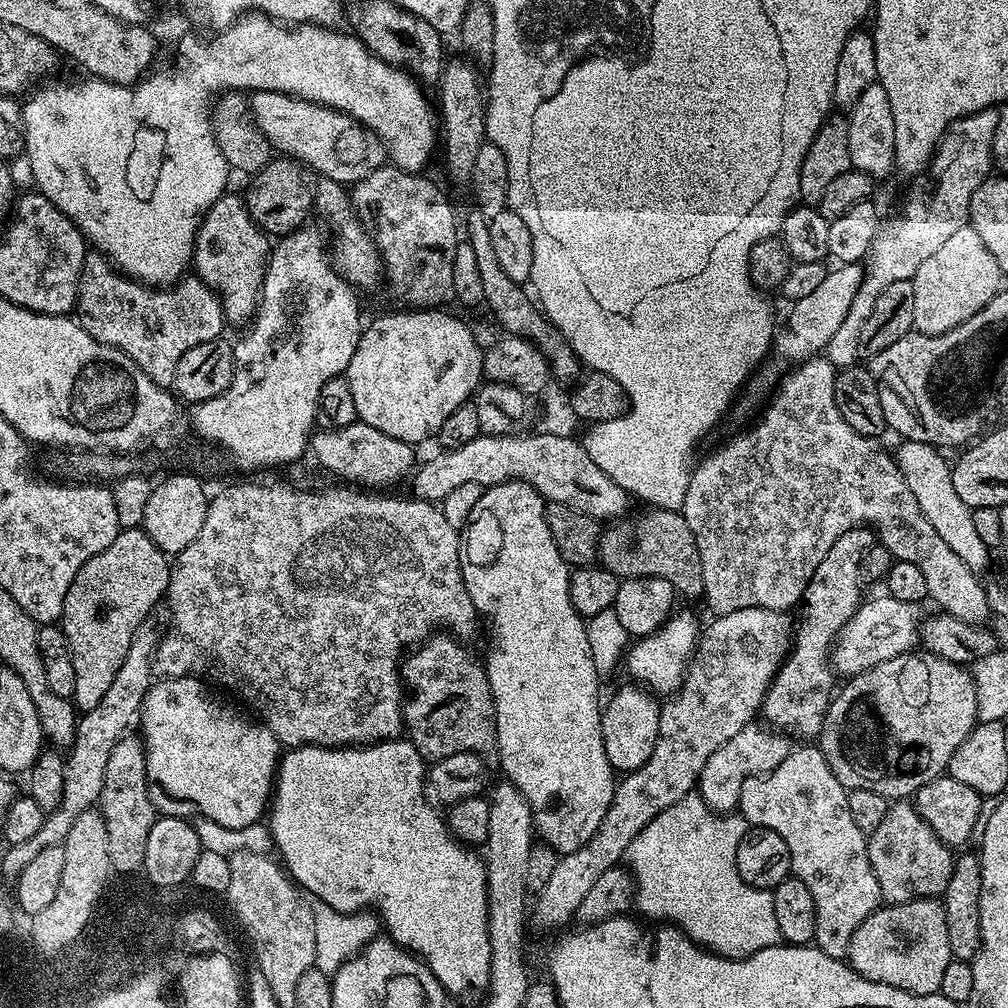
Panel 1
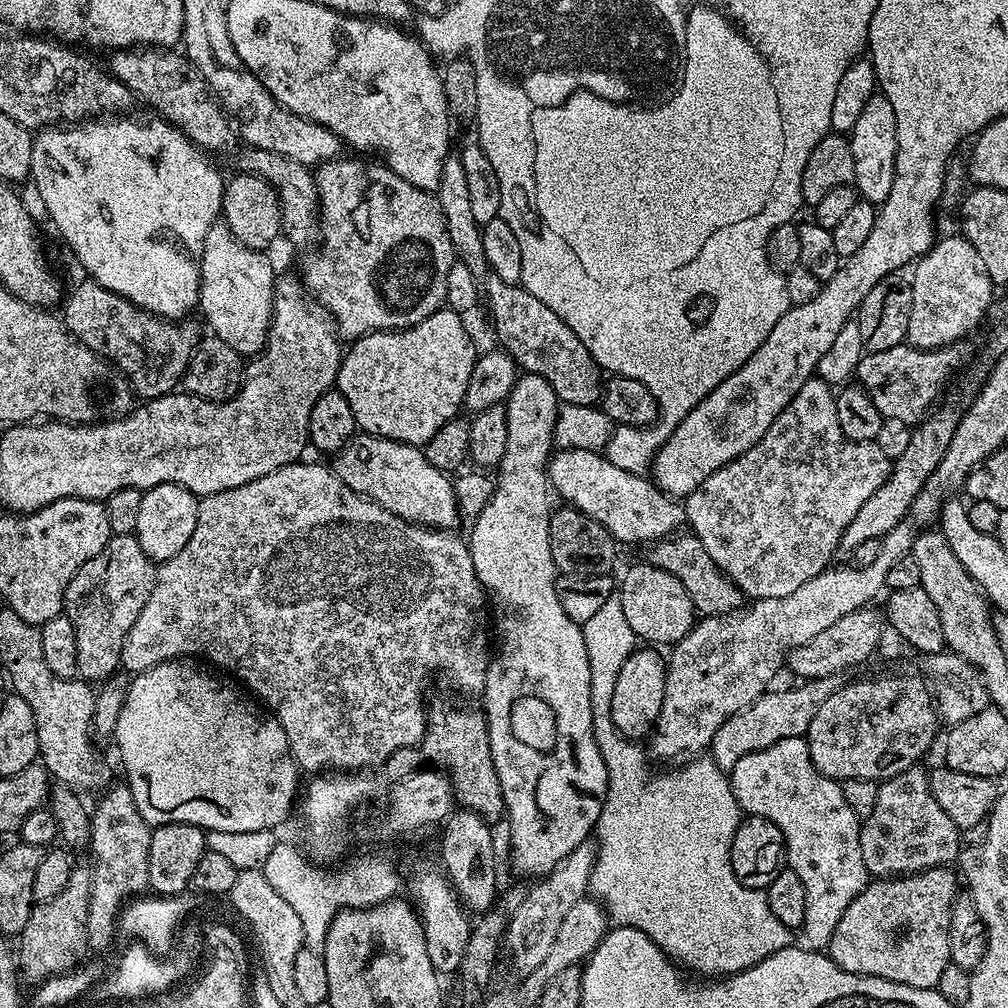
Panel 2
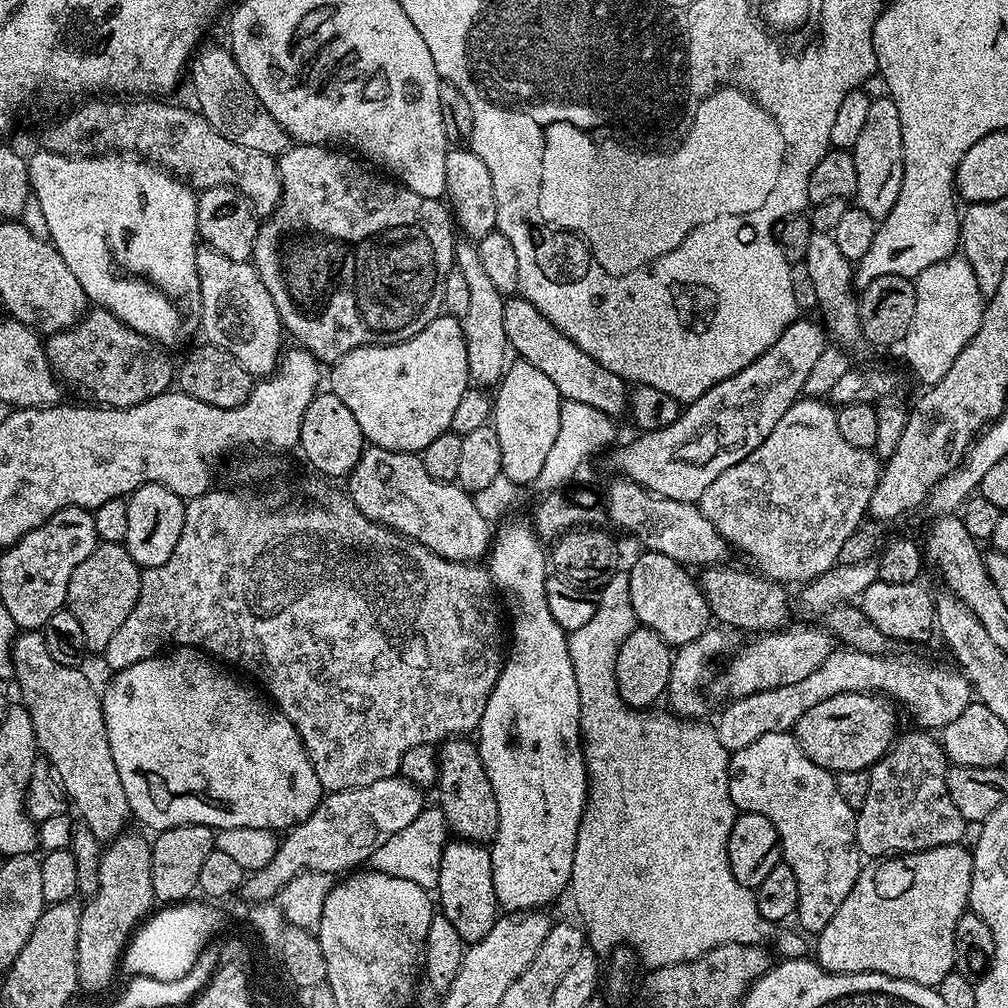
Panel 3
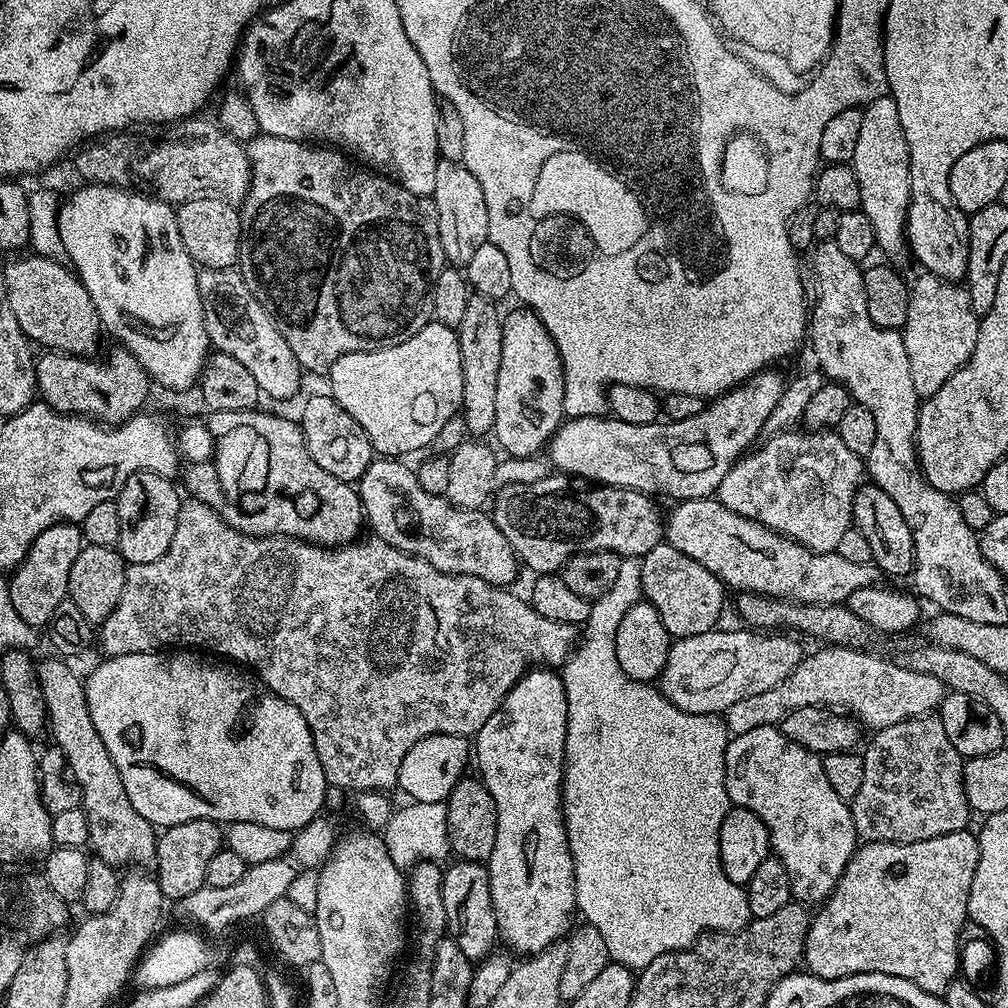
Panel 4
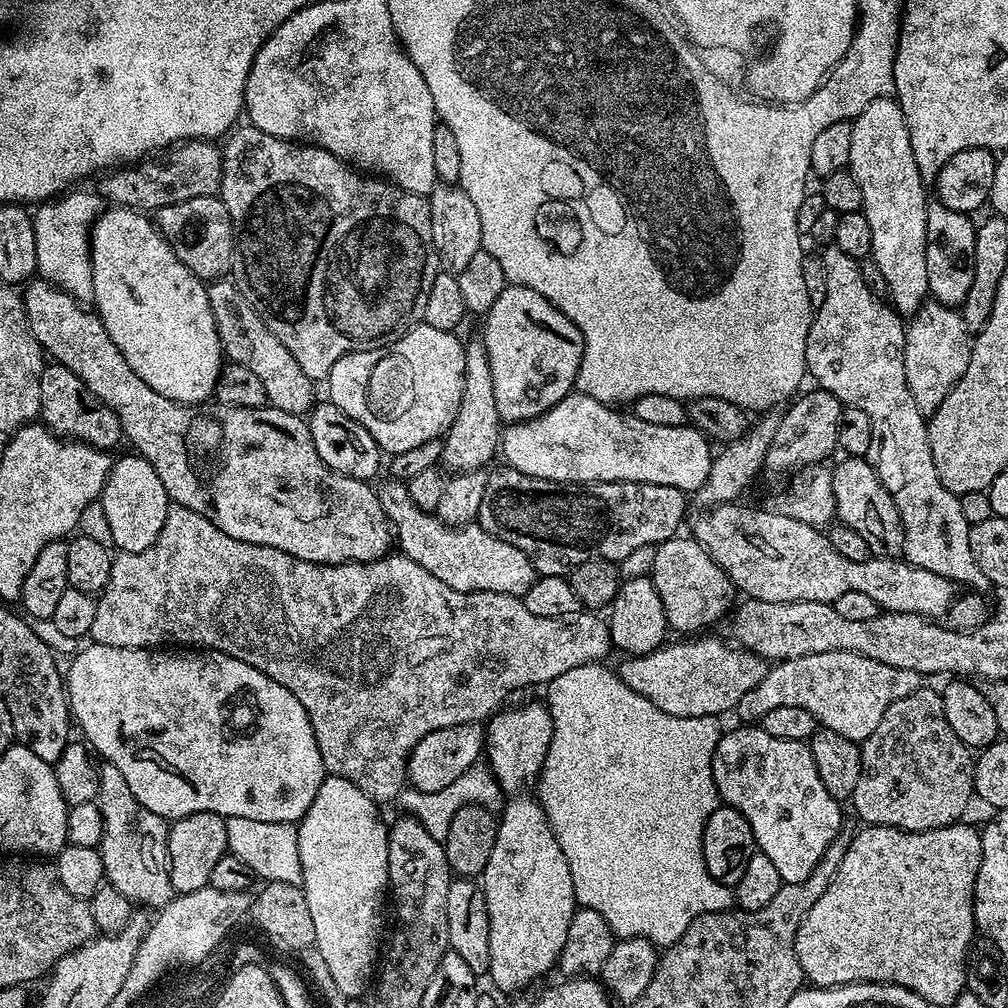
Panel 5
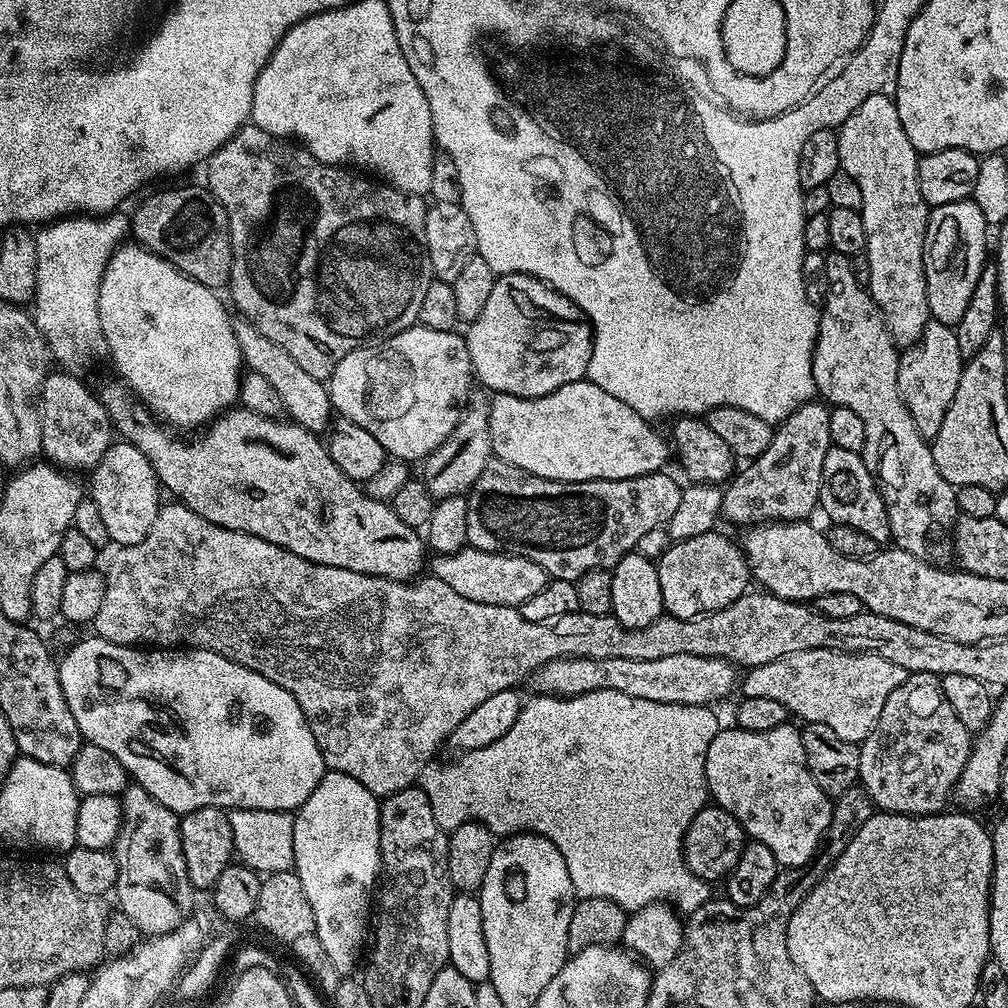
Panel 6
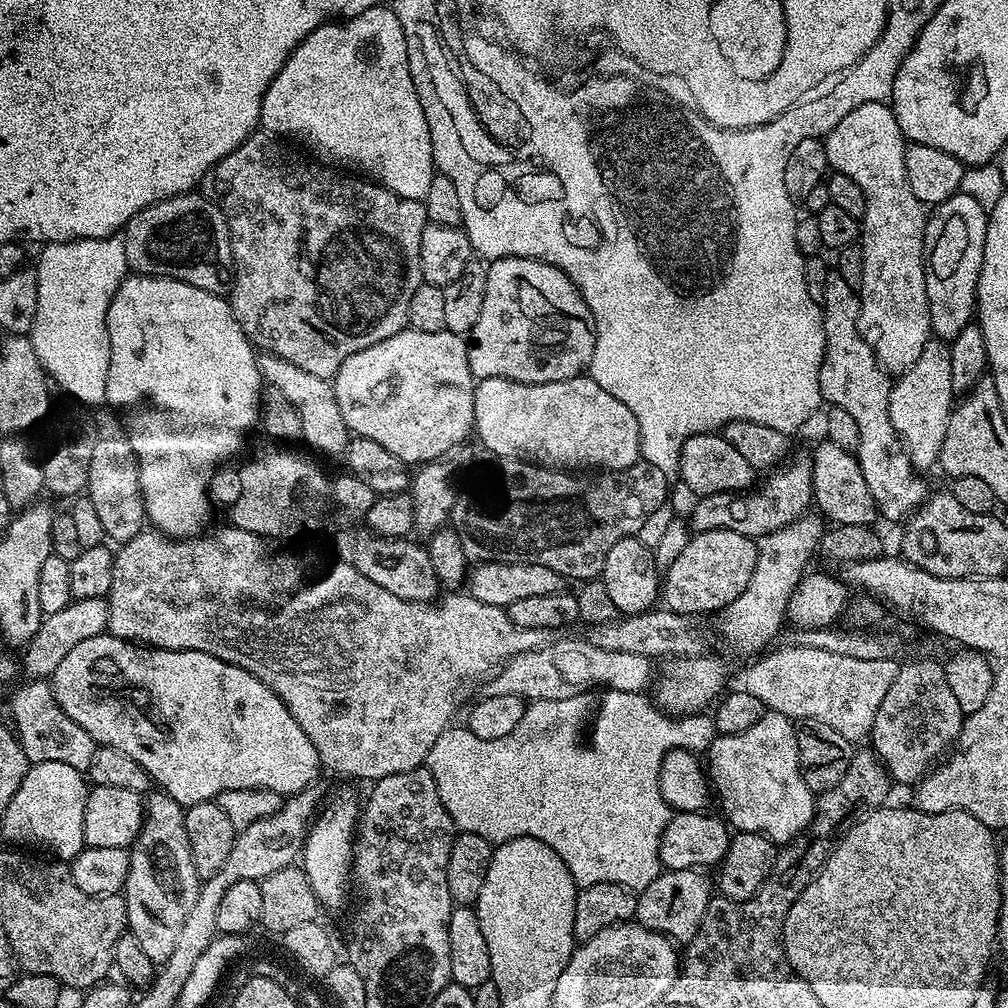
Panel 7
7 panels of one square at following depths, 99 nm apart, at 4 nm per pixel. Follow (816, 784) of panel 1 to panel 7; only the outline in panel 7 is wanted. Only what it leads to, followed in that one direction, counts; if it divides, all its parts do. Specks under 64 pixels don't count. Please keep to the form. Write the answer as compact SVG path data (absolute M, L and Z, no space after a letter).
M765 711L764 716L750 726L750 730L729 736L717 735L708 748L706 759L707 779L715 795L720 795L719 811L736 832L762 834L777 846L790 844L796 837L807 833L816 813L817 797L806 784L799 760L796 725L789 717L780 712Z

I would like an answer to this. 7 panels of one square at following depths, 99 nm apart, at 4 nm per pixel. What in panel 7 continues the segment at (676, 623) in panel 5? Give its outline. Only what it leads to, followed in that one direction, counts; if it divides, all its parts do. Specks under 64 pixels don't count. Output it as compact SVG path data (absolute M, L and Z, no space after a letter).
M706 530L689 535L682 554L674 560L674 564L662 576L662 604L669 612L677 612L689 618L704 616L707 612L719 614L724 611L746 586L750 586L750 578L756 569L757 541L746 534L734 534L734 530Z

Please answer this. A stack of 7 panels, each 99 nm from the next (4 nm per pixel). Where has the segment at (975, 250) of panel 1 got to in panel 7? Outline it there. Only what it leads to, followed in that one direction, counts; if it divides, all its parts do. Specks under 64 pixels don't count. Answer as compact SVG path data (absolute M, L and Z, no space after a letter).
M933 338L922 350L918 362L914 362L914 366L910 366L910 370L895 377L890 394L890 422L894 422L894 430L902 434L904 449L908 451L913 469L924 470L920 468L935 469L937 467L942 450L942 438L946 438L946 426L950 422L953 407L954 393L950 382L950 350L945 341Z

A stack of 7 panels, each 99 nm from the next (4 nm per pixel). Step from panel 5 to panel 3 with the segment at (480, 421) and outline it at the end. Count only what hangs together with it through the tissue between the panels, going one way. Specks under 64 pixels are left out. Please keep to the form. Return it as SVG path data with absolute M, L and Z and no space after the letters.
M467 238L457 239L456 242L454 264L462 274L462 278L466 278L470 301L466 314L459 317L459 321L466 338L466 366L469 381L485 390L492 390L499 385L500 379L504 376L504 369L510 363L510 347L503 314L506 296L486 275L486 270L482 267L482 258L478 258L476 245L477 241Z

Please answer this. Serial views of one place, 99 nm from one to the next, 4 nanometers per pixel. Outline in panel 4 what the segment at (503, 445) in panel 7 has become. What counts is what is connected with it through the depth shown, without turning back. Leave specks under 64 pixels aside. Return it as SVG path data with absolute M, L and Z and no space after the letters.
M776 370L755 372L744 383L737 384L730 391L717 395L694 418L685 420L631 425L628 422L604 416L568 418L552 435L546 448L546 456L553 469L572 478L585 476L588 482L595 482L600 486L633 488L635 492L646 492L653 498L669 496L672 502L703 500L711 497L719 489L722 478L726 478L732 465L757 443L756 435L764 432L766 418L770 418L770 410L778 406L785 383L785 377L780 377Z

